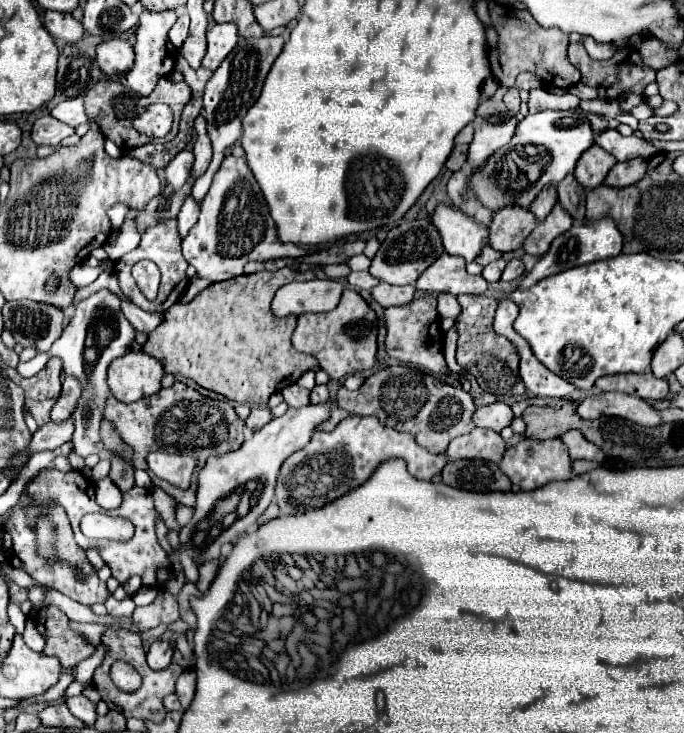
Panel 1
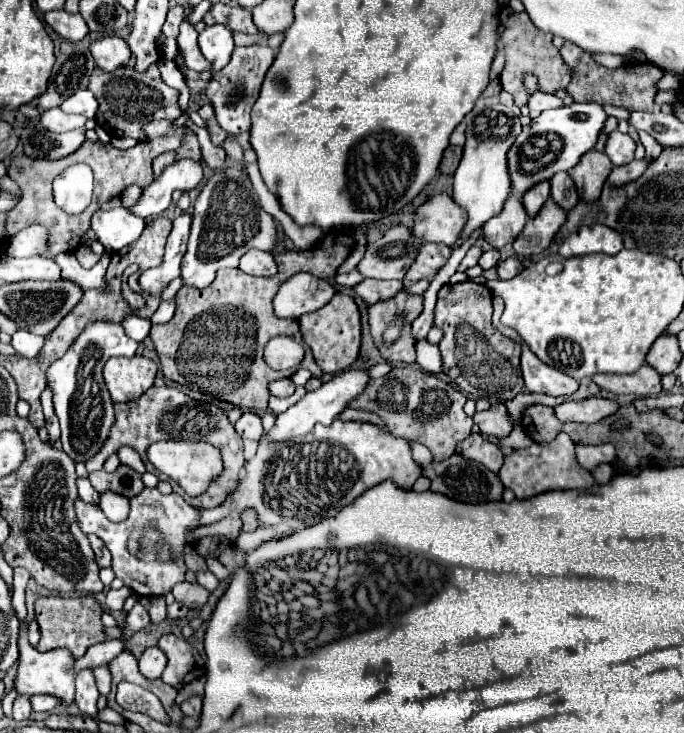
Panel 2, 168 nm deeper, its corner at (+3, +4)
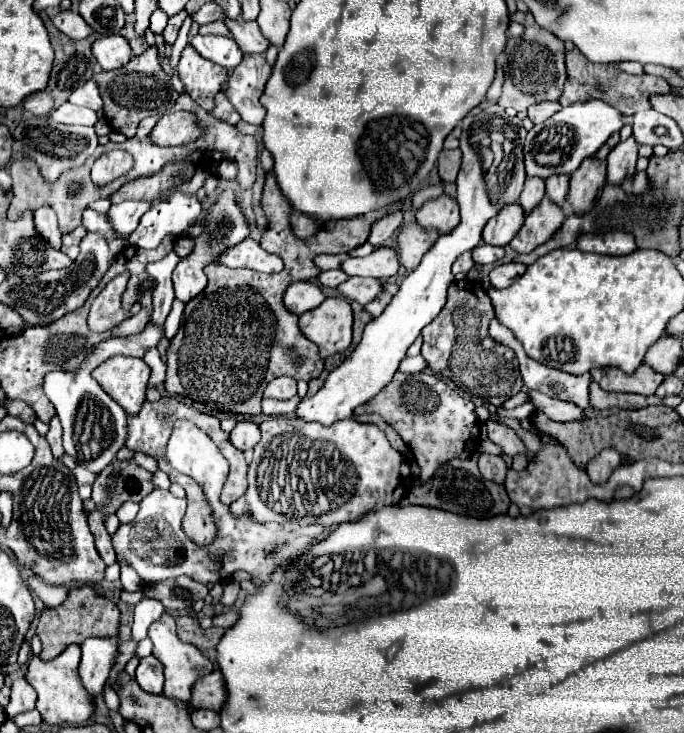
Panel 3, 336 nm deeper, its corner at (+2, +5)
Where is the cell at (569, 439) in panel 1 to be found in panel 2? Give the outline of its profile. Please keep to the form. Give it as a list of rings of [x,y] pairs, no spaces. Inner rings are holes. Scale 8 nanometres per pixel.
[[[576,444],[576,458],[578,464],[586,470],[596,468],[602,462],[614,462],[616,452],[612,444],[600,444],[600,446],[584,446],[584,444]]]

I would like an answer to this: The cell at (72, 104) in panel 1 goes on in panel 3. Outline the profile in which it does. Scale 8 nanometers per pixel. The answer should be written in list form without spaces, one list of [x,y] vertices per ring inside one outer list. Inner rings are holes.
[[[93,79],[87,81],[83,87],[75,89],[75,91],[71,93],[69,101],[71,101],[73,105],[89,107],[89,109],[93,109],[93,111],[103,109],[103,101],[101,101],[101,97],[99,97],[99,89],[97,89],[97,83],[95,83]]]

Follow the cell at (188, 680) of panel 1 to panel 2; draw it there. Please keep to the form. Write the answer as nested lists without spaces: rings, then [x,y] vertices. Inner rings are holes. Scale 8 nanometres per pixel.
[[[190,696],[188,700],[182,702],[182,712],[186,716],[200,716],[200,708],[202,708],[202,698],[200,696]]]

